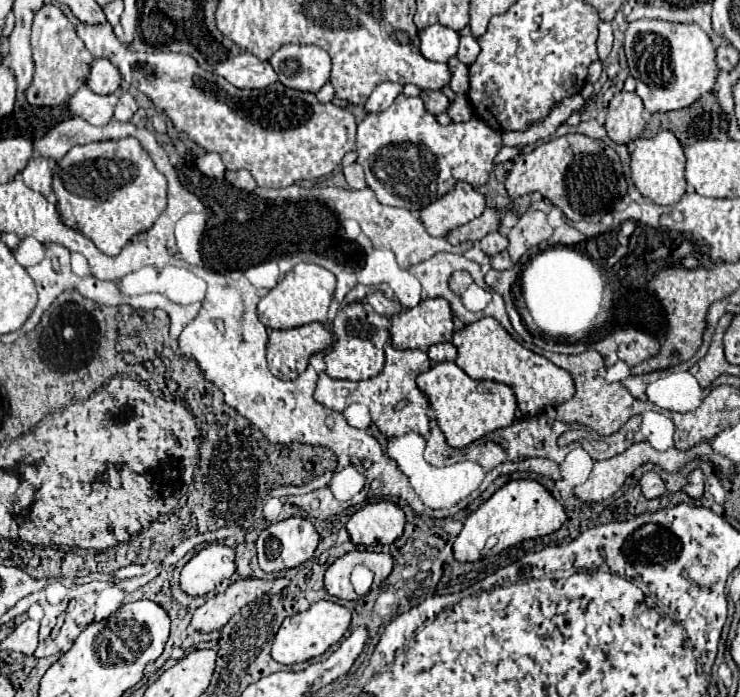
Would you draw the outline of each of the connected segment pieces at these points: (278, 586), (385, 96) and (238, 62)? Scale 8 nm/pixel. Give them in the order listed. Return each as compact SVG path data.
M239 579L233 585L229 585L223 593L217 597L207 599L199 609L195 609L191 627L203 633L211 633L221 629L235 613L239 613L247 603L255 601L257 597L265 593L279 593L289 585L289 579Z
M381 83L371 95L369 95L369 99L367 99L367 103L365 103L365 111L367 113L381 113L381 111L385 111L393 101L395 101L395 97L399 95L403 91L403 85L399 85L399 83Z
M253 53L229 57L215 67L215 73L225 77L231 85L239 89L263 89L277 81L277 73L273 71L271 63L259 61Z

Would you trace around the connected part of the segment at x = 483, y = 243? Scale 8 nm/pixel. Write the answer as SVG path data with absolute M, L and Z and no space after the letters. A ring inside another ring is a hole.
M499 231L489 233L487 237L483 237L483 239L479 241L479 247L481 247L481 249L483 249L483 253L485 253L485 255L489 255L489 257L493 257L493 255L501 253L503 249L507 249L507 245L509 245L507 237L505 237L503 233L499 233Z

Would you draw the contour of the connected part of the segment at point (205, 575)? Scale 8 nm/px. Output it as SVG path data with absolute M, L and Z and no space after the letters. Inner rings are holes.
M211 543L191 557L179 577L179 587L191 597L213 591L221 581L235 573L235 551L231 547Z

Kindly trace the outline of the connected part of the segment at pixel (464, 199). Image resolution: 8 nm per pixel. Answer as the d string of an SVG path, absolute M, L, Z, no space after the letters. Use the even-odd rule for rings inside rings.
M457 183L453 191L421 209L421 221L433 237L447 237L459 225L477 219L485 211L485 197L469 183Z

